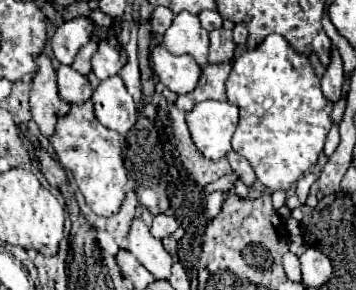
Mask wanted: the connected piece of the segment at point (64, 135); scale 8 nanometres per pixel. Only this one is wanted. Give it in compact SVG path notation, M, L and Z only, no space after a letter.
M92 101L82 105L72 105L70 113L58 119L56 133L50 137L50 143L58 155L58 161L66 171L72 173L80 193L86 199L86 205L102 217L112 217L118 213L124 201L124 185L126 185L126 169L124 169L124 153L122 141L116 131L106 129L98 123L92 113Z

